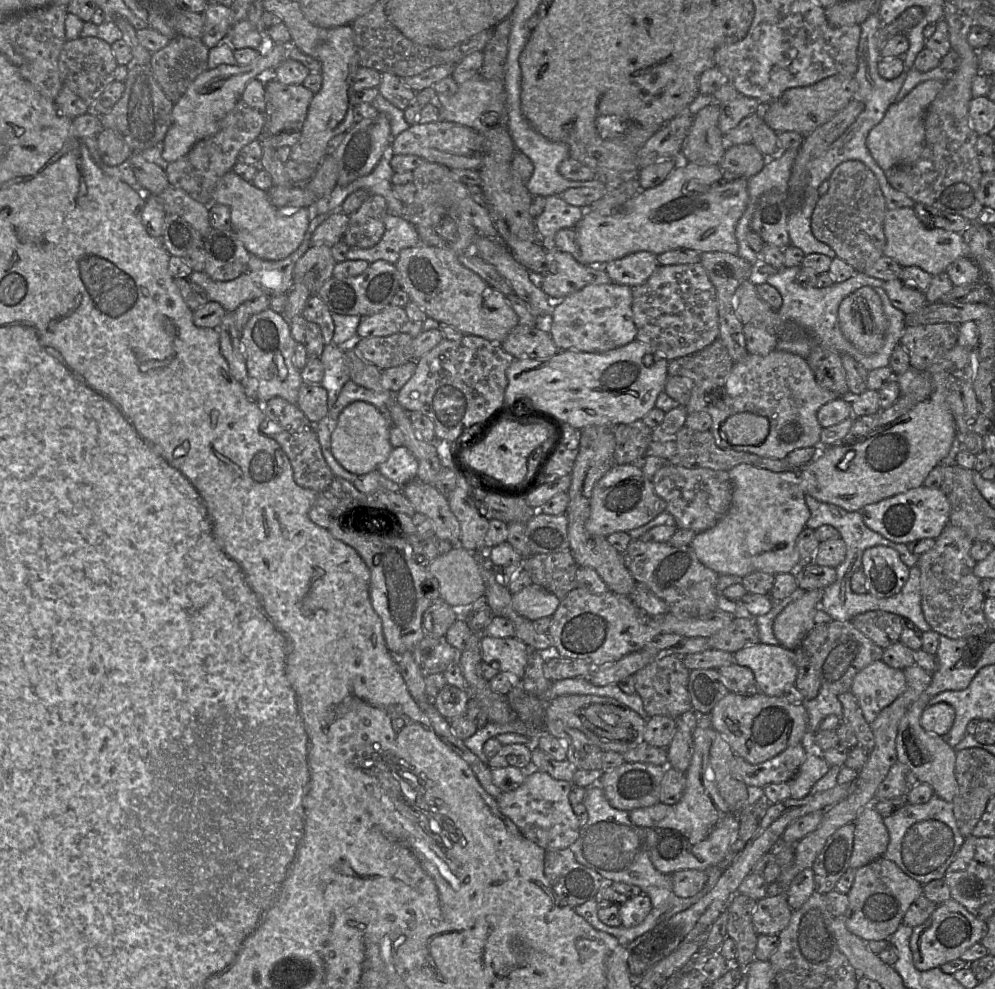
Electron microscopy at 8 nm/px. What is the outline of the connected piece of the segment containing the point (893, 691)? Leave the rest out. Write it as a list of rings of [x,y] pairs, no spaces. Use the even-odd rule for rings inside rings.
[[[879,660],[856,674],[850,691],[857,698],[865,720],[871,724],[905,689],[903,670],[891,668]]]

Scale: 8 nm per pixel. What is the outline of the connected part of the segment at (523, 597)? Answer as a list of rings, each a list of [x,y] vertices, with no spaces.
[[[534,583],[512,595],[514,610],[530,621],[551,617],[559,603],[560,600],[553,593]]]

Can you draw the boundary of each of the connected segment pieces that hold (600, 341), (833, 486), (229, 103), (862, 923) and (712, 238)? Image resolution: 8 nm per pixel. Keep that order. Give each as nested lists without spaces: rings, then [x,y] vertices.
[[[614,282],[585,286],[555,301],[546,325],[560,351],[603,353],[624,346],[637,336],[632,311],[632,289]]]
[[[927,398],[915,404],[902,416],[879,426],[861,438],[849,438],[847,435],[838,444],[820,448],[817,457],[798,471],[804,483],[805,494],[821,502],[840,506],[847,511],[860,511],[868,504],[923,485],[929,472],[944,463],[956,438],[955,421],[950,410]]]
[[[293,41],[274,47],[264,56],[247,65],[222,64],[200,74],[188,87],[184,95],[174,103],[172,123],[163,140],[162,157],[168,163],[175,162],[186,155],[199,141],[214,135],[220,121],[235,107],[247,84],[267,69],[276,70],[290,58],[290,51],[296,47]]]
[[[884,856],[857,868],[853,885],[848,893],[849,904],[843,919],[847,929],[864,941],[886,940],[895,933],[911,904],[923,894],[923,885],[906,875],[894,862]]]
[[[681,161],[661,184],[640,190],[611,215],[586,210],[575,227],[580,263],[604,266],[640,251],[660,255],[680,248],[737,255],[735,230],[748,205],[748,180],[726,178],[719,165]]]

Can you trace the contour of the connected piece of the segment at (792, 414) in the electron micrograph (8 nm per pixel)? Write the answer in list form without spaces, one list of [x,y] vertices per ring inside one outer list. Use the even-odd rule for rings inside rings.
[[[774,350],[761,356],[747,353],[734,363],[725,382],[722,396],[712,402],[706,411],[711,415],[715,444],[724,450],[747,452],[763,458],[785,459],[793,450],[819,447],[822,426],[817,420],[817,412],[824,404],[839,396],[821,387],[807,363],[799,355]],[[750,412],[768,418],[770,429],[767,438],[757,446],[731,445],[721,438],[721,426],[730,416]]]

